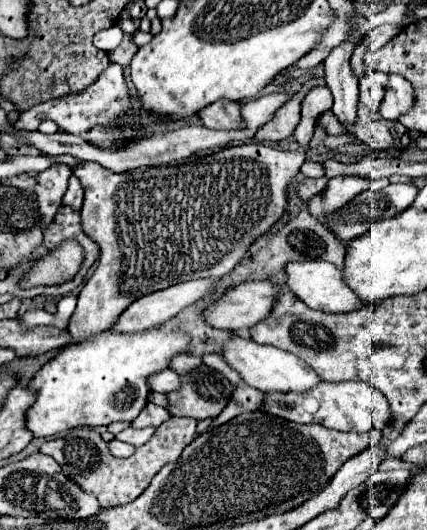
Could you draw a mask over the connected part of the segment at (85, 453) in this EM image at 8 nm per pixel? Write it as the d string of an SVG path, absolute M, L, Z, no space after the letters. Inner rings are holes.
M170 417L156 429L156 433L146 445L136 449L132 457L116 459L108 453L108 445L100 437L100 433L96 433L90 427L76 427L66 431L64 437L46 441L40 447L40 453L54 457L62 465L62 471L82 489L94 491L102 507L116 507L134 501L166 463L172 463L180 457L182 449L194 439L194 435L196 435L196 419Z

